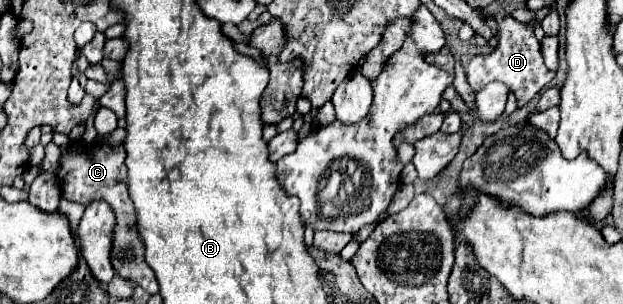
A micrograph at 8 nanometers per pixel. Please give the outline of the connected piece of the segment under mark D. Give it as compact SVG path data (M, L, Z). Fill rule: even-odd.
M506 16L498 25L498 47L490 53L482 53L474 57L468 65L468 83L478 93L484 89L490 81L502 81L508 85L510 91L514 91L518 99L518 107L526 105L544 85L548 85L554 79L554 71L548 71L542 55L540 55L540 41L534 37L534 29L540 25L538 19L532 19L530 23L520 23L511 16Z

